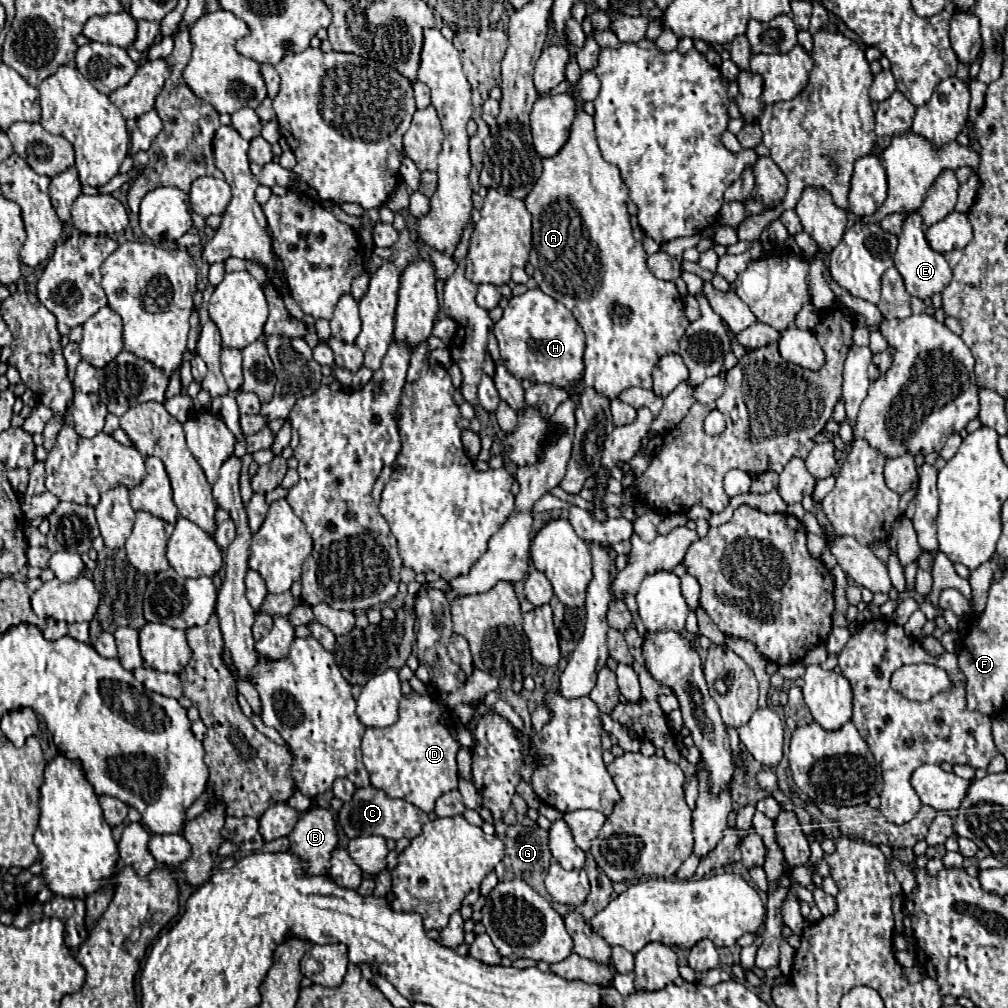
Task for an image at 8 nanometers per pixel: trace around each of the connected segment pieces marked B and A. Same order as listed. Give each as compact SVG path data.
M316 803L300 815L296 827L292 829L292 833L288 835L288 841L290 841L290 851L294 855L298 855L300 859L304 859L310 867L308 867L308 873L312 875L322 875L328 871L328 863L330 863L330 853L336 849L338 845L338 829L336 829L336 819L334 815L324 809L324 807L318 807Z
M578 103L578 115L576 115L576 121L572 125L572 131L570 131L570 139L566 141L566 145L560 149L558 155L554 157L548 157L548 159L542 159L542 165L544 165L544 171L540 175L540 179L536 181L534 189L528 193L528 197L524 199L526 201L526 209L532 213L532 251L530 251L530 265L534 267L534 279L538 283L538 289L542 289L546 295L554 297L556 301L560 301L562 305L566 305L572 315L576 317L578 325L582 327L584 335L586 335L586 349L584 349L584 377L580 381L580 387L584 385L590 385L594 387L596 391L600 391L602 395L606 395L608 399L616 399L616 395L624 389L630 389L630 387L642 387L642 389L652 389L652 369L656 367L656 363L664 357L664 355L670 355L670 353L678 353L678 341L680 337L684 335L686 327L690 325L690 321L686 319L684 315L684 303L682 303L682 297L676 289L676 285L672 281L660 281L656 279L650 271L648 271L648 265L646 265L646 251L642 249L642 243L634 239L632 235L632 227L630 227L630 215L628 215L628 209L626 209L626 203L628 203L628 191L624 187L624 181L620 179L620 171L616 171L616 167L612 167L610 163L606 163L600 155L600 149L598 149L598 143L596 143L596 135L594 135L594 119L590 115L586 115L582 111L582 103Z

